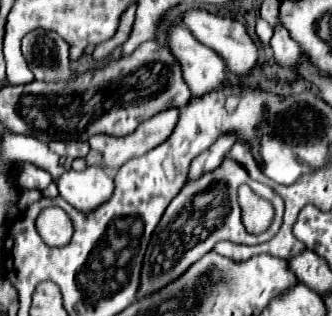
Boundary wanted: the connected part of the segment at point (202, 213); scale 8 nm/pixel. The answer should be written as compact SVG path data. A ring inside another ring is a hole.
M225 160L217 170L201 176L195 182L185 184L181 188L181 192L167 206L167 210L165 210L161 222L157 224L153 238L147 246L145 264L143 264L143 272L141 272L141 288L137 292L139 296L151 294L151 292L163 288L165 284L169 284L171 280L175 280L177 276L181 276L193 262L197 262L203 254L213 250L213 246L219 241L228 240L238 244L257 245L271 240L277 234L279 228L275 228L275 226L271 226L263 234L249 234L245 230L245 226L241 222L241 210L237 204L237 188L241 184L249 184L257 194L265 196L269 202L273 202L273 206L275 206L273 224L281 226L283 216L279 216L279 206L283 206L283 202L275 202L273 188L253 182L249 178L247 170L241 164L237 164L235 160Z

